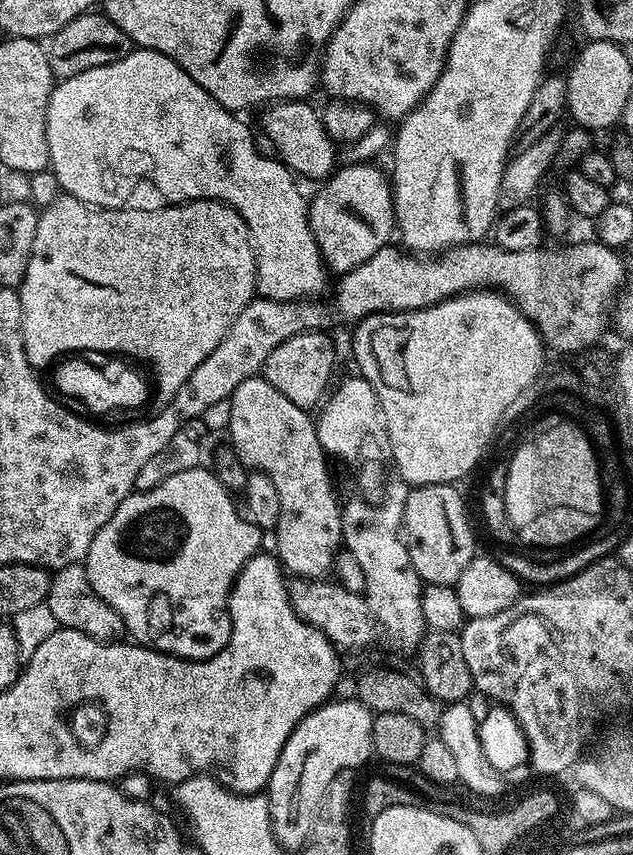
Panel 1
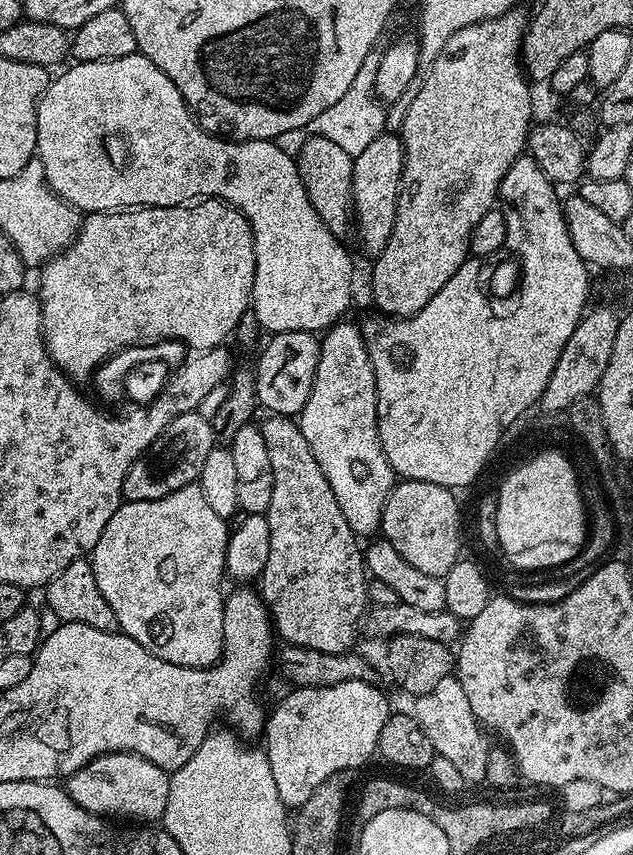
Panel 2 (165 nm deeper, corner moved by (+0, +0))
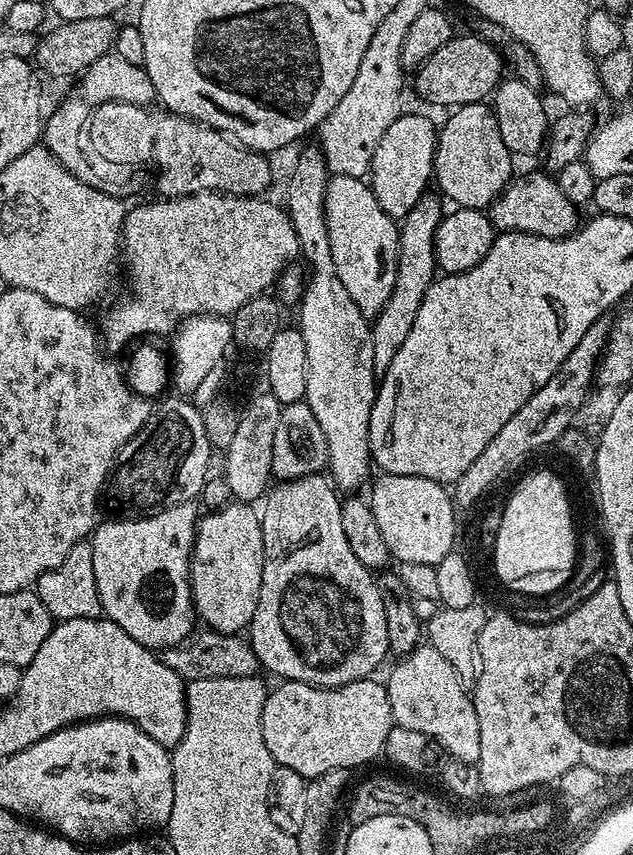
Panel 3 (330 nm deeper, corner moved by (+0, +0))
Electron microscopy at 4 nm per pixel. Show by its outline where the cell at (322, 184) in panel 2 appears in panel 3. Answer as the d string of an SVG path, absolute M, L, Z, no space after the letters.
M333 174L325 186L324 214L338 279L364 316L376 316L386 306L386 298L390 298L390 290L394 288L396 259L400 253L397 221L378 206L378 198L374 198L371 187L363 179Z

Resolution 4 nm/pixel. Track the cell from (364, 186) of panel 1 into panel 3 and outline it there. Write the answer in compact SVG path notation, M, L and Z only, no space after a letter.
M401 114L387 127L378 141L370 171L370 187L374 198L378 198L378 206L382 206L382 210L386 210L386 214L397 222L403 221L404 217L410 214L410 210L414 210L416 203L429 191L428 183L433 183L432 163L436 157L437 135L437 125L435 123L432 125L426 117Z

